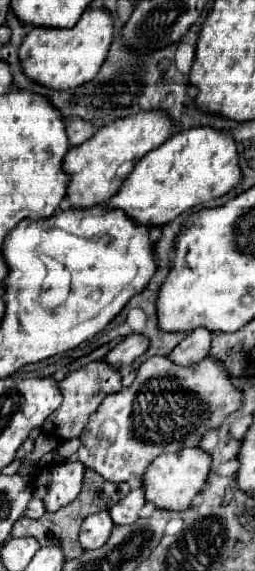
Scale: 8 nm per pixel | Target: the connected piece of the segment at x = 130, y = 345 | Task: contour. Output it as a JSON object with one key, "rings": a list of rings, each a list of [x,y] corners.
{"rings":[[[132,334],[124,338],[116,348],[112,348],[104,360],[114,368],[130,366],[136,358],[144,354],[146,348],[148,348],[148,338],[140,338],[140,334]]]}

